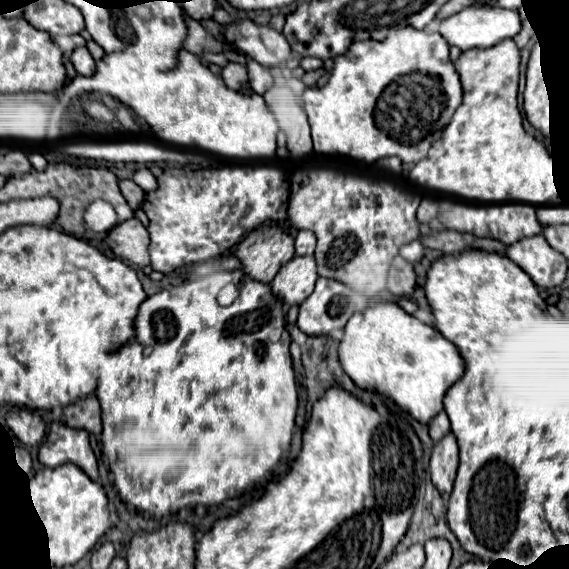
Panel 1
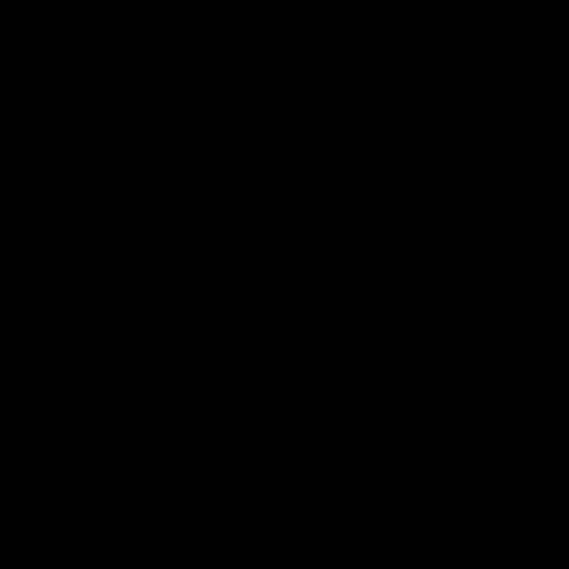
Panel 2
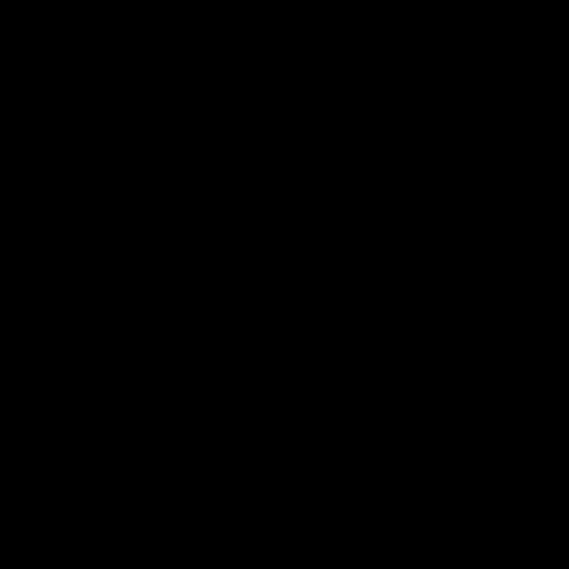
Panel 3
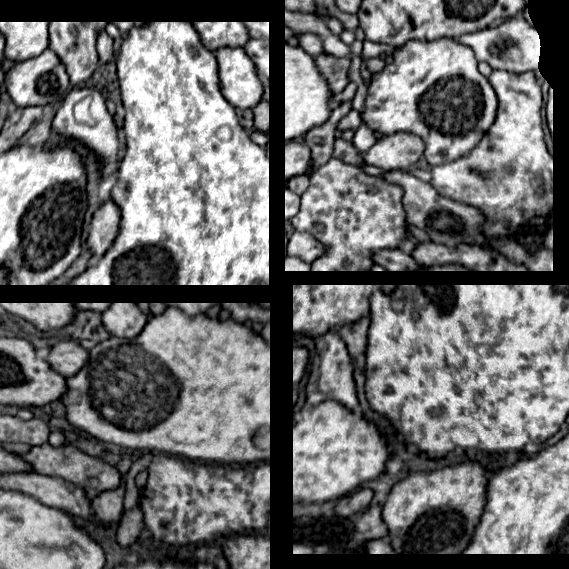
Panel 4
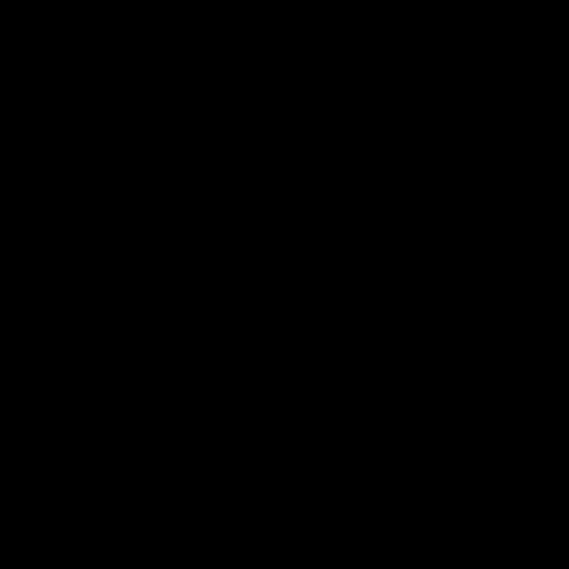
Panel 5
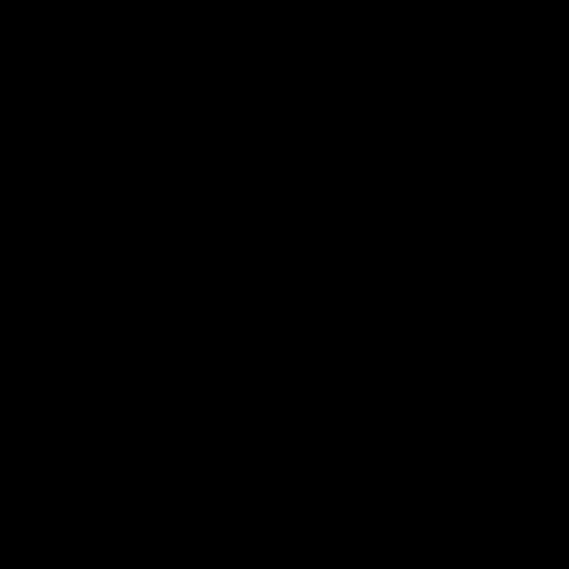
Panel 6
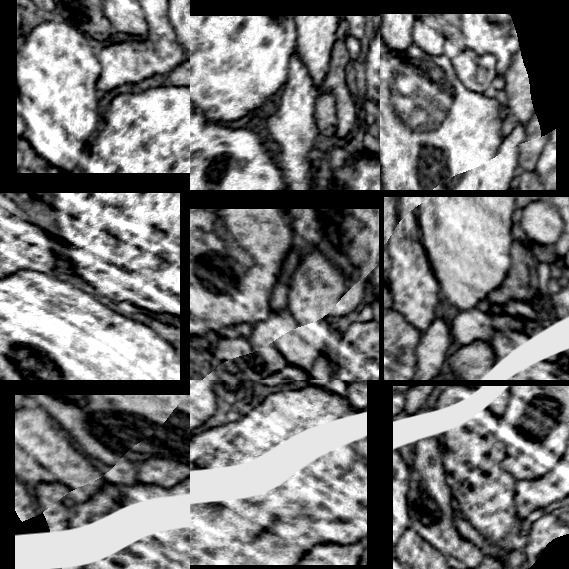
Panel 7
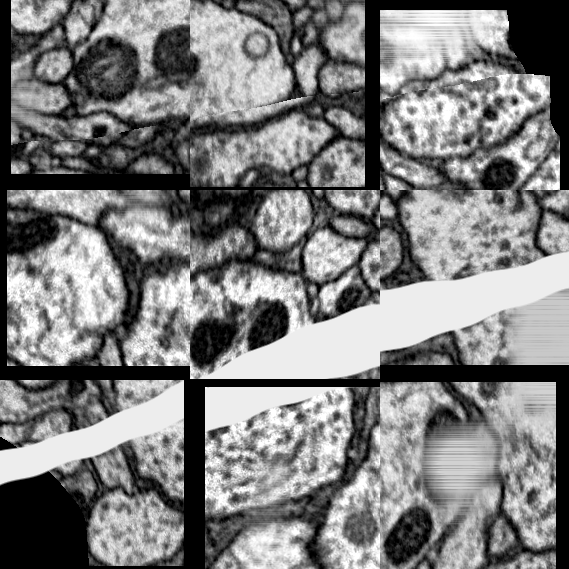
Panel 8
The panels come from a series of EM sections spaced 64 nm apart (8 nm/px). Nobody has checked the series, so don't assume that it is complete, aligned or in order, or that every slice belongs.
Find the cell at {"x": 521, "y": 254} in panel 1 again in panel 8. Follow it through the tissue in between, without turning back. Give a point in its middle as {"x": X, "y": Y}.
{"x": 559, "y": 237}

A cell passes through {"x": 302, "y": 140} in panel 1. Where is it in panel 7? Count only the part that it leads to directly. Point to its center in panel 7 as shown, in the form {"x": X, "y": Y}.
{"x": 523, "y": 284}

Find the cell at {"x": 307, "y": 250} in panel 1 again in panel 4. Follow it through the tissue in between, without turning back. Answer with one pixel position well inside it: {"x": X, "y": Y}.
{"x": 305, "y": 243}

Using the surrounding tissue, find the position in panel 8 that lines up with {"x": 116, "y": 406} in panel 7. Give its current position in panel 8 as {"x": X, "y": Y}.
{"x": 418, "y": 488}

